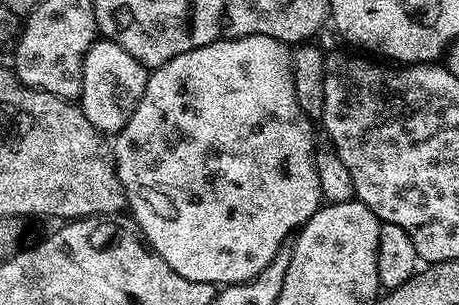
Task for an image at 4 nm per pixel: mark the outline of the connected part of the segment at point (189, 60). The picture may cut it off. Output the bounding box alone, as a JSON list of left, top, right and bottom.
[112,34,323,284]

